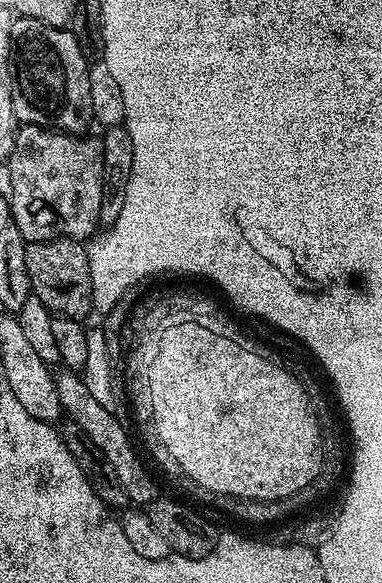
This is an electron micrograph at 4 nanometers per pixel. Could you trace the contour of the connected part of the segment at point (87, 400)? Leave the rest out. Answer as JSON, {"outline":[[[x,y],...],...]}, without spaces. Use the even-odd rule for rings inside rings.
{"outline":[[[63,369],[55,377],[54,383],[60,392],[60,404],[64,411],[65,417],[69,421],[80,424],[80,428],[84,428],[84,432],[92,440],[92,444],[96,444],[96,448],[102,457],[106,459],[108,464],[112,464],[112,472],[116,472],[117,478],[120,479],[120,485],[124,487],[127,499],[134,504],[149,504],[159,497],[160,492],[156,488],[151,487],[151,483],[155,480],[155,475],[146,471],[138,454],[134,451],[134,446],[130,443],[130,438],[126,435],[124,427],[118,423],[118,418],[113,413],[111,407],[100,404],[92,397],[92,392],[88,392],[88,388],[84,384],[81,373]]]}

